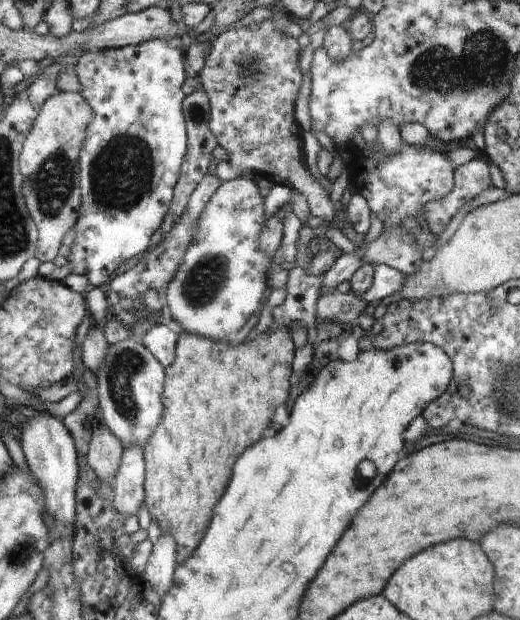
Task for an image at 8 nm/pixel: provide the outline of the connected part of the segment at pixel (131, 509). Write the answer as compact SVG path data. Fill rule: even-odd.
M133 446L124 450L112 488L112 504L123 518L137 515L146 498L144 488L144 449Z

